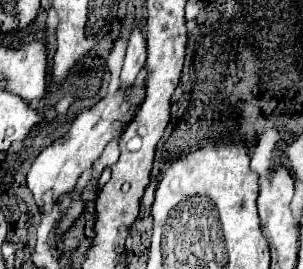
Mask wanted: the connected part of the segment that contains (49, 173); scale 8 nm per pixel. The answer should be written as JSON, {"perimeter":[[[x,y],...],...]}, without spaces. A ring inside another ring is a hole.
{"perimeter":[[[139,80],[139,84],[135,84],[133,88],[129,88],[127,92],[119,90],[119,92],[115,92],[113,96],[103,98],[103,100],[97,102],[93,108],[81,112],[81,114],[69,124],[67,134],[65,134],[63,138],[53,140],[45,150],[41,150],[41,154],[39,154],[39,156],[35,158],[35,162],[31,164],[29,174],[27,174],[27,180],[29,180],[27,186],[29,186],[29,190],[33,192],[35,202],[39,204],[39,208],[43,206],[43,200],[41,200],[41,198],[43,198],[43,192],[47,192],[49,188],[53,190],[55,202],[61,202],[61,196],[63,196],[63,194],[69,194],[69,196],[71,196],[71,200],[67,202],[67,208],[65,208],[65,216],[63,216],[57,232],[65,232],[65,230],[83,214],[83,200],[81,200],[77,194],[73,194],[73,188],[75,188],[77,178],[81,176],[83,170],[91,168],[91,164],[101,156],[105,144],[107,144],[109,140],[113,140],[113,138],[117,138],[117,136],[123,132],[125,124],[127,124],[127,122],[133,118],[133,114],[135,114],[135,106],[137,106],[141,100],[143,100],[143,84],[141,84],[141,80]],[[113,122],[119,122],[121,126],[115,128]]]}

